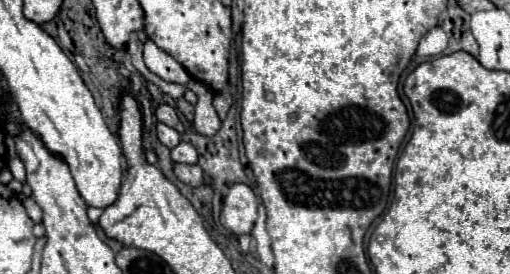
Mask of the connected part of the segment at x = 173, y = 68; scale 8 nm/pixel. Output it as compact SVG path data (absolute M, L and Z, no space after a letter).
M146 40L146 44L144 44L144 62L150 72L158 74L166 82L174 82L174 84L182 84L182 86L186 86L190 82L190 76L182 68L182 64L178 64L172 56L168 56L164 50L160 50L152 40Z

